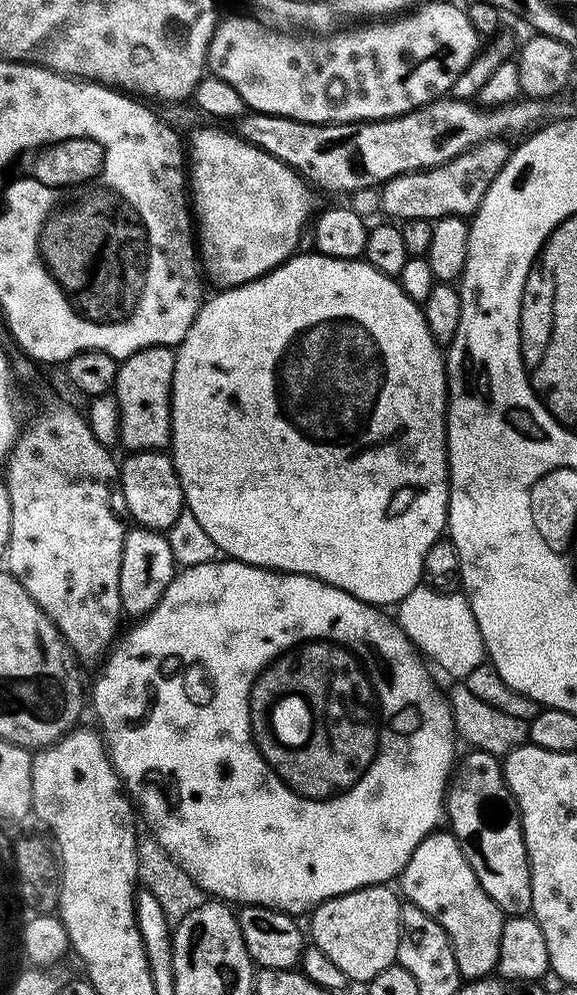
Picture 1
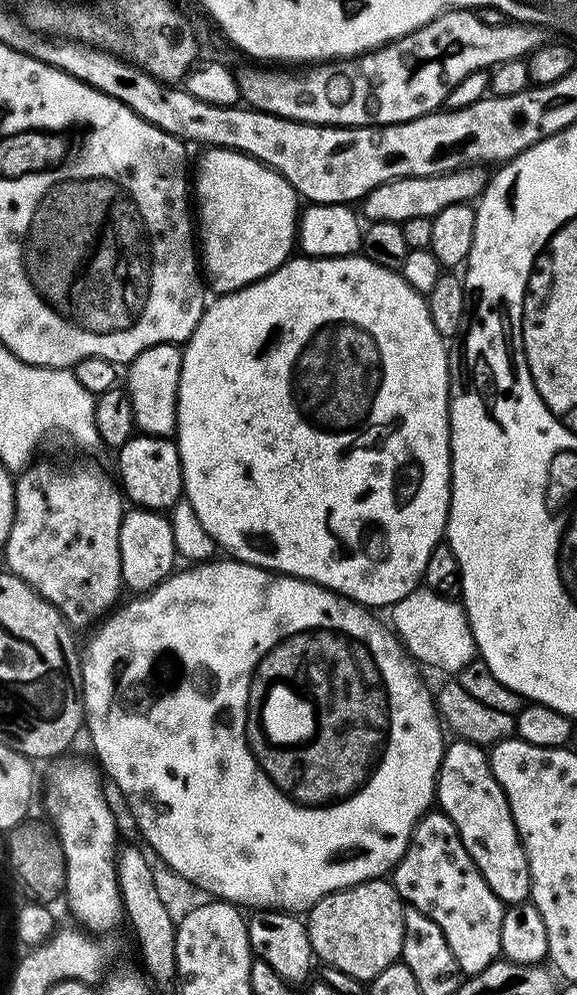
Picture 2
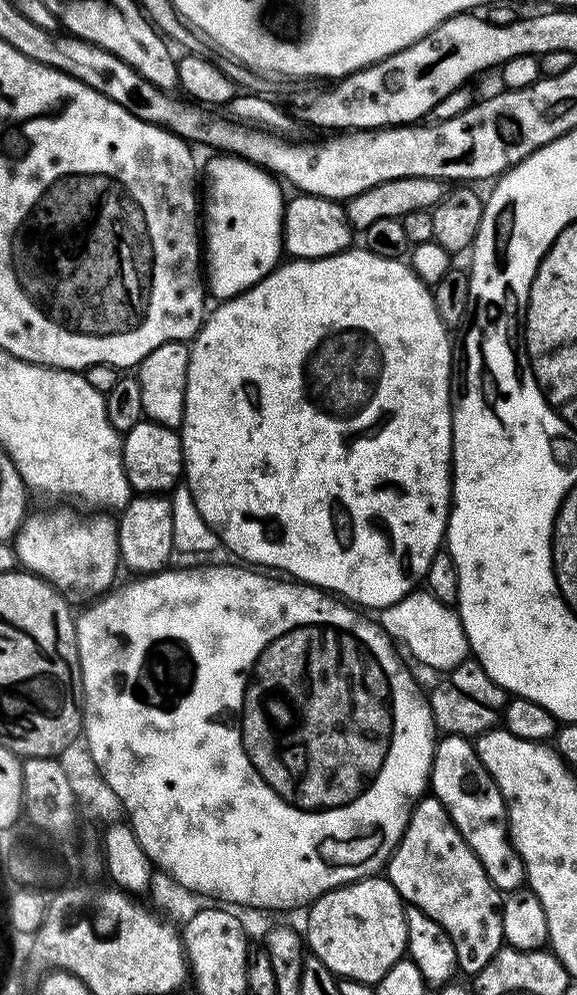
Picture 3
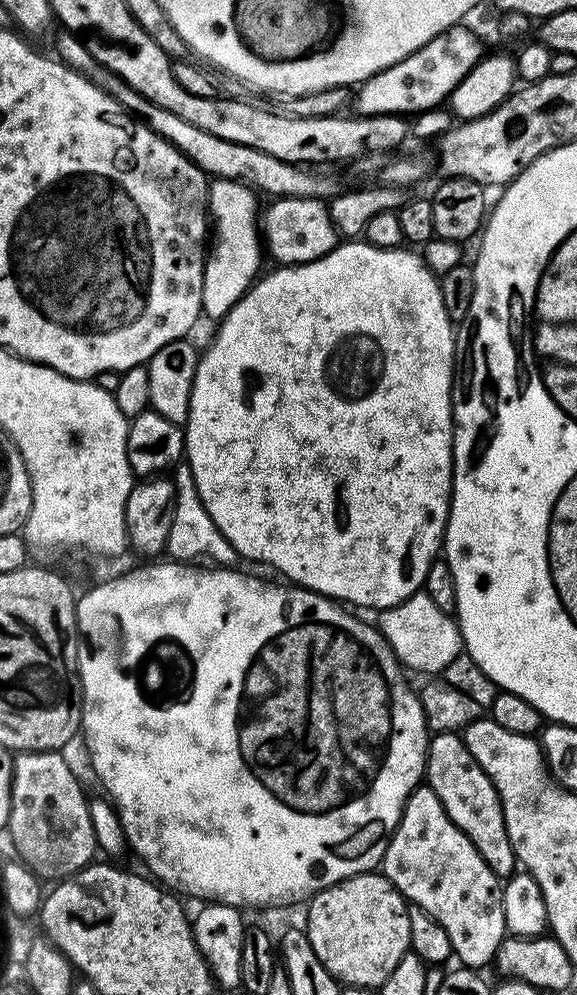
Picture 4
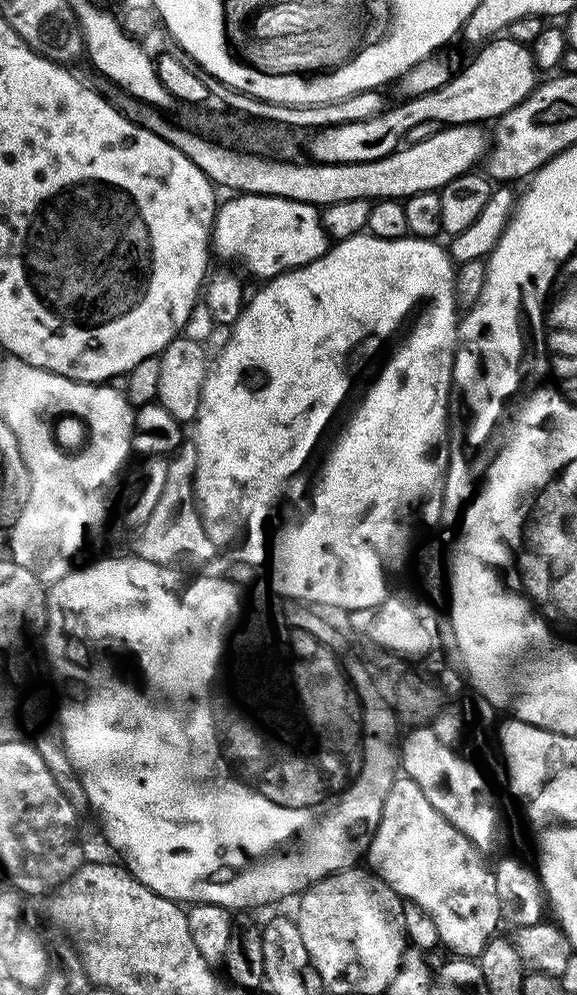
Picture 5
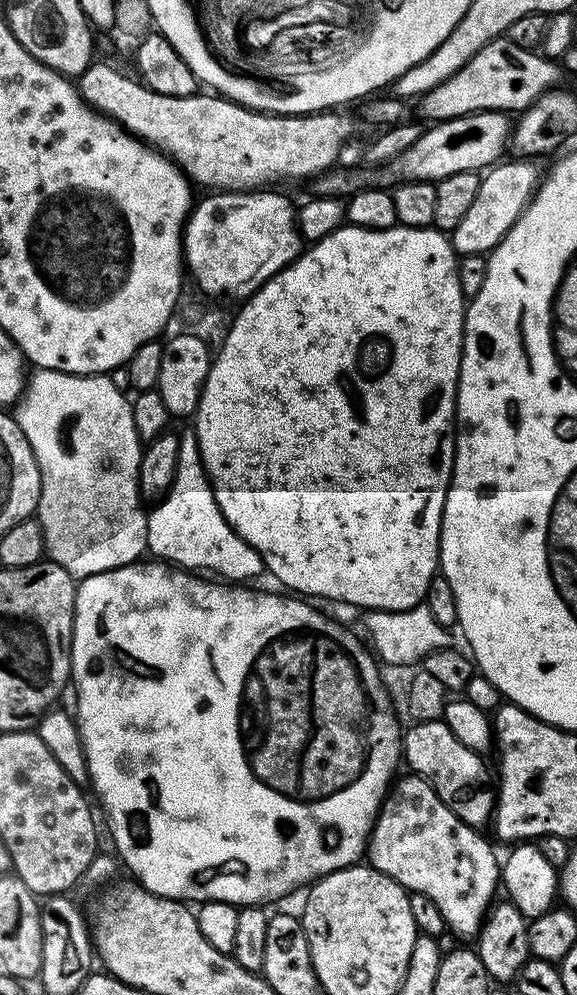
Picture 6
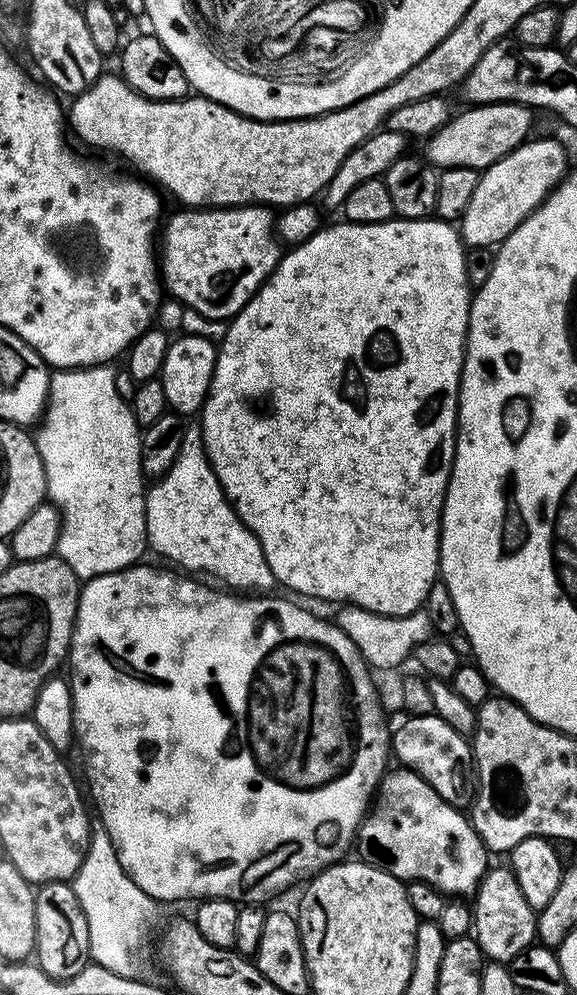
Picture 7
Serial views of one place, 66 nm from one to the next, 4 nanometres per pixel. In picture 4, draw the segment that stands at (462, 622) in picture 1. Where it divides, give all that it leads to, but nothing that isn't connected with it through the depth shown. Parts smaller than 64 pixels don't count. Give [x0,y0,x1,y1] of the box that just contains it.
[379,590,462,674]

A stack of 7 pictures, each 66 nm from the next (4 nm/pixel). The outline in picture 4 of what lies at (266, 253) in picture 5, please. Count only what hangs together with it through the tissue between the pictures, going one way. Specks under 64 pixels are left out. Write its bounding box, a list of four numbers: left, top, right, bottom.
[262,196,338,266]

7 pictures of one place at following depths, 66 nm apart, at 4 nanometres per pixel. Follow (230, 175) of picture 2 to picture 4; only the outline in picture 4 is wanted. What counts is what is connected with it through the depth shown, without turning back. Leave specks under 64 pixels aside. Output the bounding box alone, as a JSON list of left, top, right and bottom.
[202,178,262,322]

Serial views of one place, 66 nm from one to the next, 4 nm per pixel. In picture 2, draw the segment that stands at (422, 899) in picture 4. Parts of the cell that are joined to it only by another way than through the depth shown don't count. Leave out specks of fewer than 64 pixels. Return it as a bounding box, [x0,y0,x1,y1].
[390,810,506,977]

